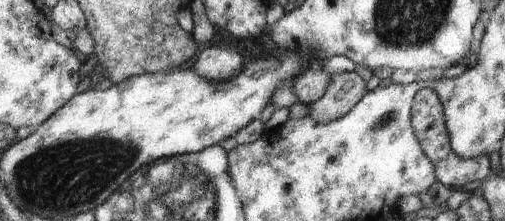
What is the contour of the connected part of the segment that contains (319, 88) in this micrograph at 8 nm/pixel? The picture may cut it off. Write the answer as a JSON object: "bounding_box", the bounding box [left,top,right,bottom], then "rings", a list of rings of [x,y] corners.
{"bounding_box":[290,68,332,104],"rings":[[[306,68],[302,76],[298,76],[290,88],[292,92],[298,96],[298,102],[302,104],[314,104],[318,98],[324,96],[326,88],[330,86],[330,80],[332,80],[332,74],[324,72],[324,70],[318,70],[318,68]]]}

